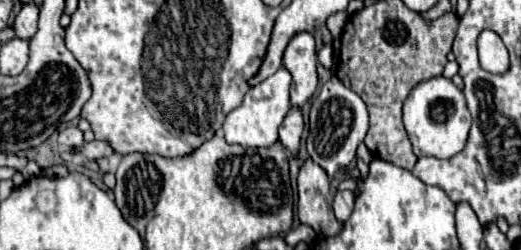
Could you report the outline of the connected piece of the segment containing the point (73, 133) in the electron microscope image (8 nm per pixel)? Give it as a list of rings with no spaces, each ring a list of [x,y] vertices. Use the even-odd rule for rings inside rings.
[[[69,126],[59,132],[59,144],[65,148],[77,148],[83,144],[83,132],[77,126]]]

